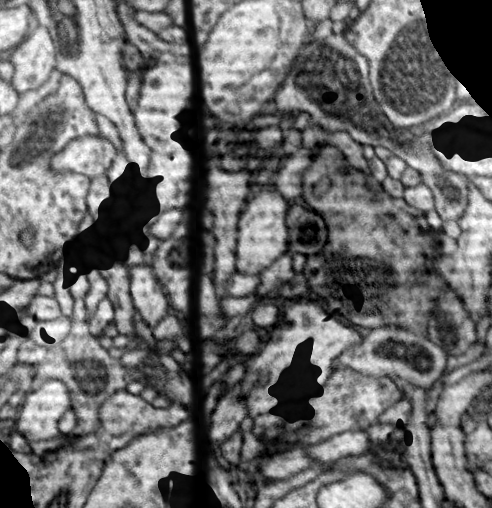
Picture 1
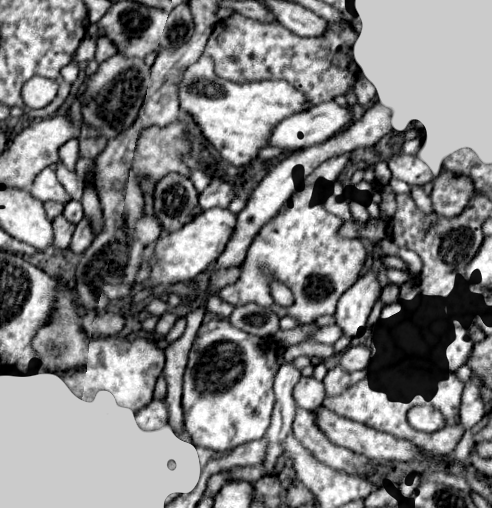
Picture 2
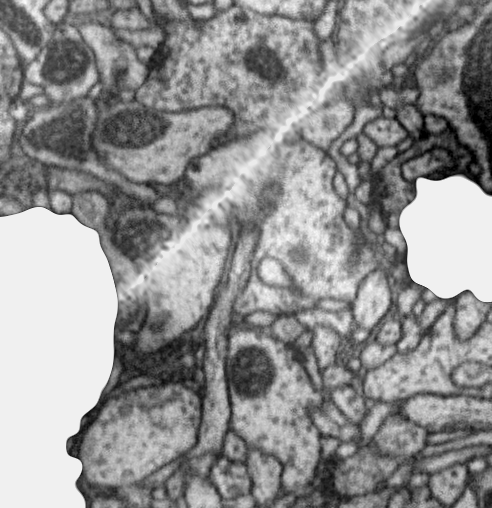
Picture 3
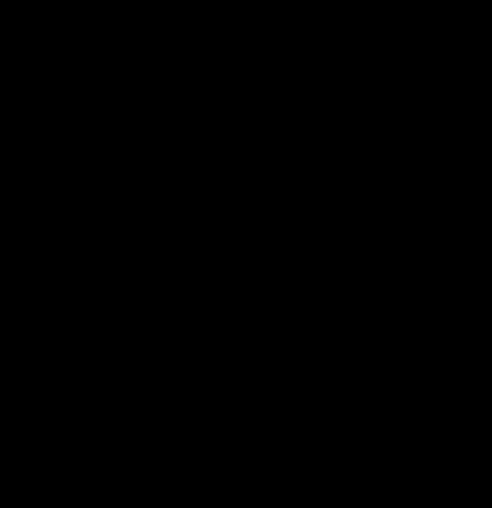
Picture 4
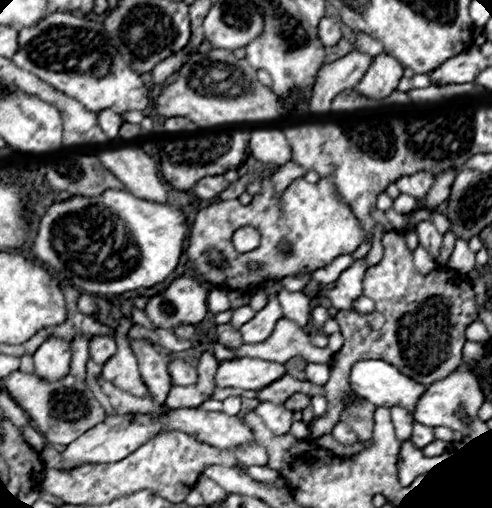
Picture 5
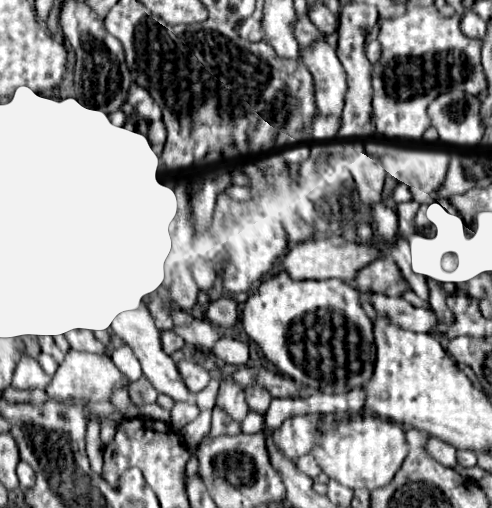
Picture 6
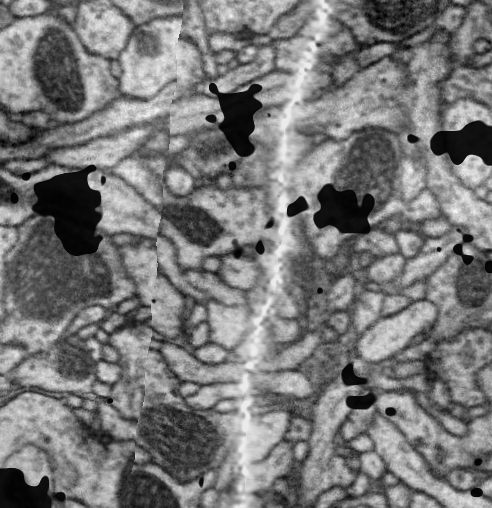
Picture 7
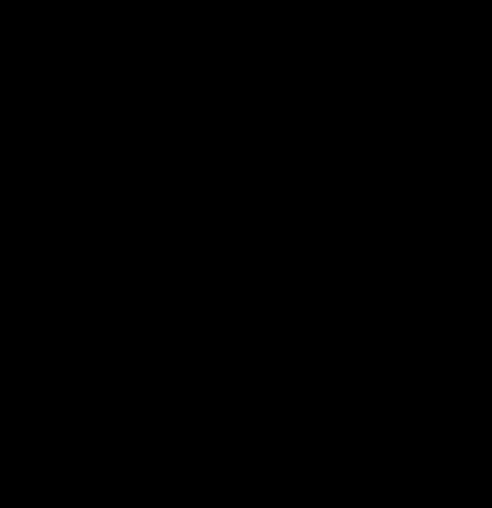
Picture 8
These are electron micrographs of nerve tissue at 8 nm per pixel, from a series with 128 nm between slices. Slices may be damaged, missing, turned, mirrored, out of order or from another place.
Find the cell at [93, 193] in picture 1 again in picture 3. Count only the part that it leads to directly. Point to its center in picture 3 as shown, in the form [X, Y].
[373, 356]

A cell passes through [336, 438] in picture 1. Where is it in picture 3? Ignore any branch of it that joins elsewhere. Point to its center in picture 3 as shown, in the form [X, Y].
[156, 36]

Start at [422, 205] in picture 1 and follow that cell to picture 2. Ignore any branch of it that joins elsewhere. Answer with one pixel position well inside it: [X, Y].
[47, 186]

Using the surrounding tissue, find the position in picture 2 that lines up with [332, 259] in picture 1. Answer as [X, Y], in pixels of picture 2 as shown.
[178, 174]

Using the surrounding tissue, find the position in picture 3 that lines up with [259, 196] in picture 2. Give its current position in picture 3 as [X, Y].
[251, 202]

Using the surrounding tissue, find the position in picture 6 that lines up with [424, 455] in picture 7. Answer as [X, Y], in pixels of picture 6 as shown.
[54, 429]

